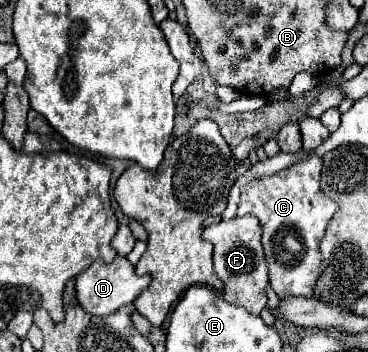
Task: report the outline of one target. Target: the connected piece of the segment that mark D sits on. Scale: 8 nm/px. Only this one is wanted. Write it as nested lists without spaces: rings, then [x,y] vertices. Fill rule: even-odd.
[[[116,257],[110,265],[104,265],[98,259],[82,275],[76,277],[76,297],[78,297],[78,303],[82,305],[82,309],[86,313],[96,315],[96,317],[108,317],[114,311],[118,311],[120,307],[134,303],[134,299],[144,289],[148,289],[150,283],[152,283],[152,277],[150,275],[138,277],[134,273],[134,267],[128,263],[126,257]]]

